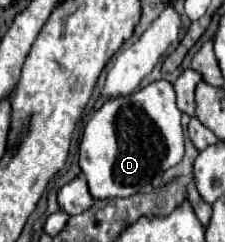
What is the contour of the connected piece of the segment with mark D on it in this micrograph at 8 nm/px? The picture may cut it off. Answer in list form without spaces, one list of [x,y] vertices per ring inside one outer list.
[[[155,81],[127,97],[111,97],[109,101],[105,101],[105,105],[85,125],[79,149],[81,171],[87,179],[93,199],[97,201],[135,195],[143,191],[147,185],[155,185],[161,173],[177,165],[181,159],[183,159],[181,111],[175,105],[175,91],[169,81]]]

